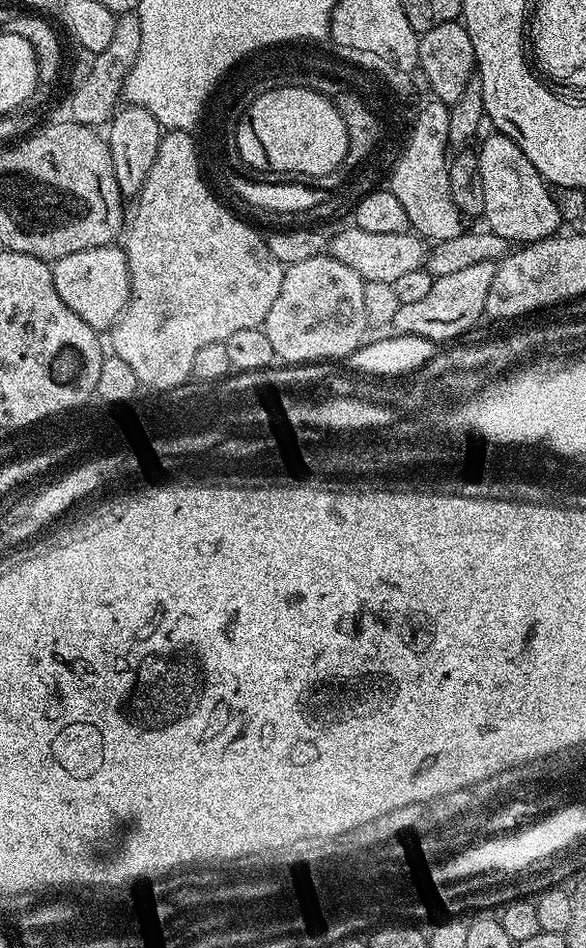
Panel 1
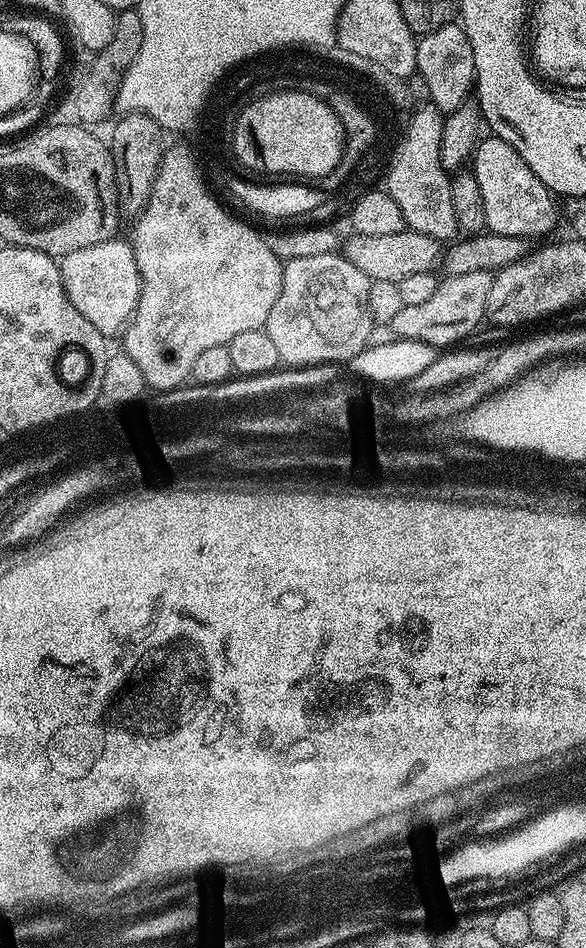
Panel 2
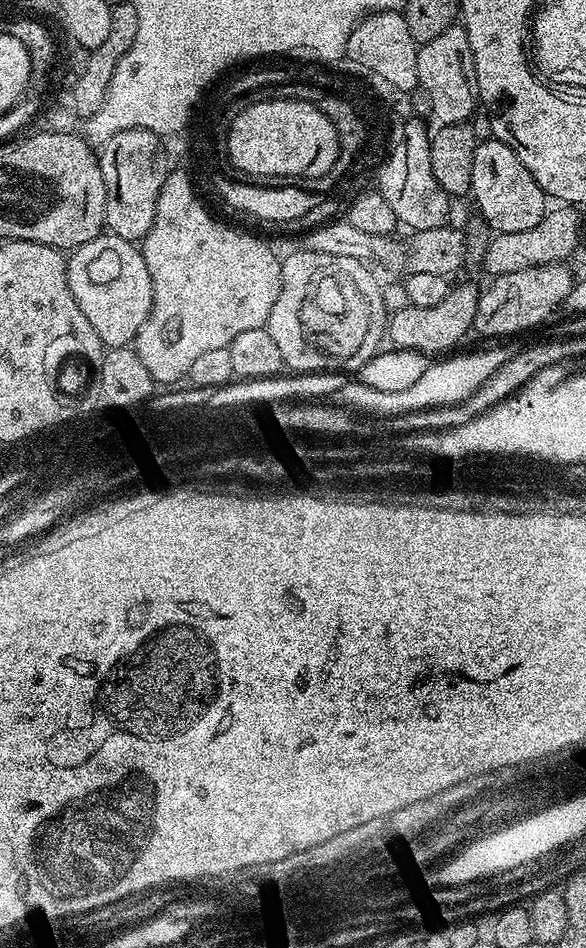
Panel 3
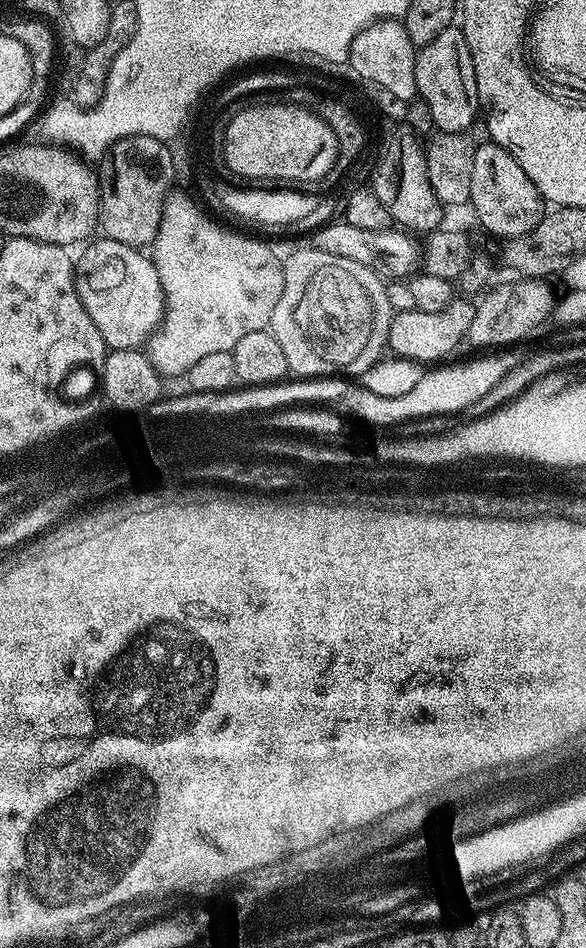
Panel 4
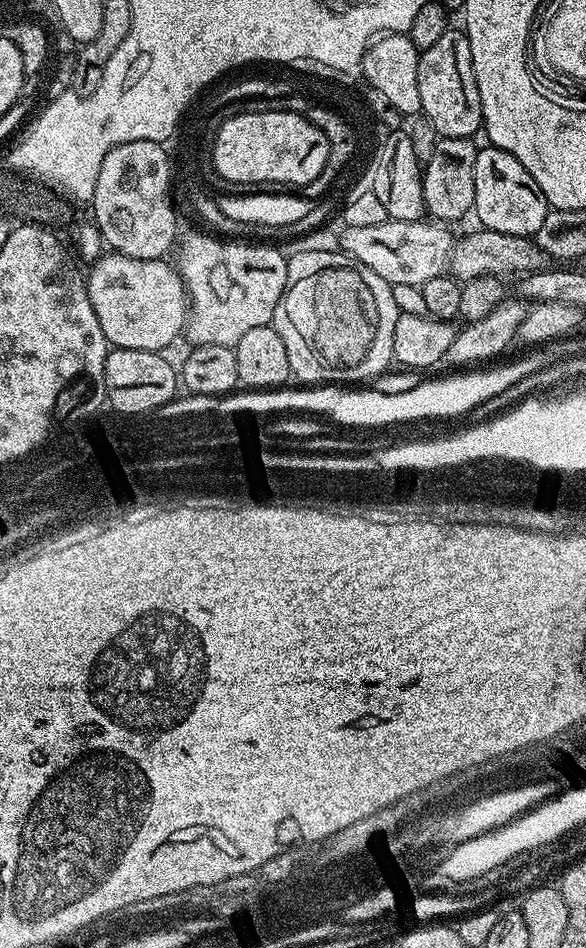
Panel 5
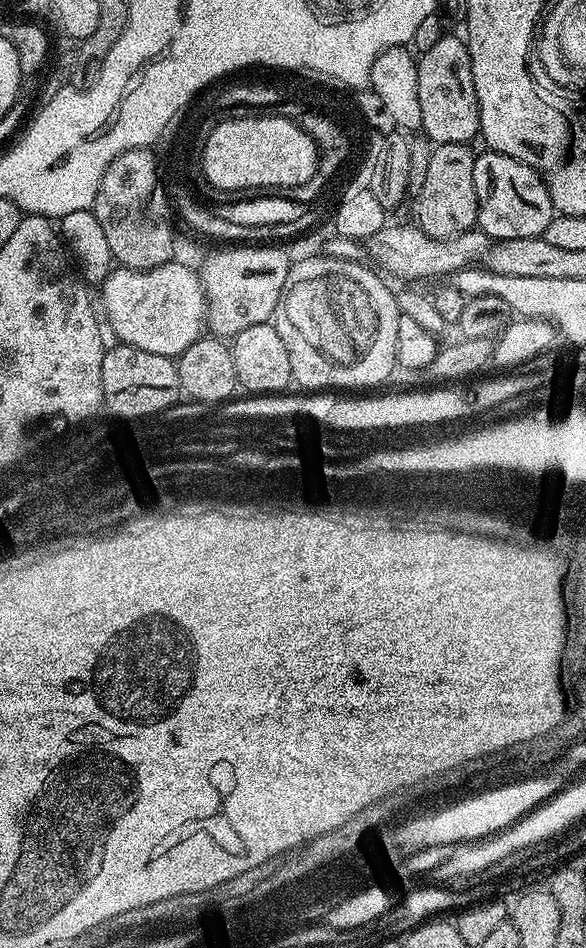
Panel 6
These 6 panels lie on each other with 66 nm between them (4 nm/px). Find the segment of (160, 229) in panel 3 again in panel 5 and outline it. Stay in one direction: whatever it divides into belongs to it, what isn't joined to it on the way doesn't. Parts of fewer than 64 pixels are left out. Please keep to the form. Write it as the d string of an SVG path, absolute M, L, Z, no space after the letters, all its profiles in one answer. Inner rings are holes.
M200 232L190 233L178 244L178 271L184 280L184 290L188 294L190 305L186 321L186 340L188 336L189 345L192 346L213 344L230 348L240 341L242 334L271 325L274 310L284 296L288 262L280 253L279 247L269 246L263 242L229 242L227 239Z

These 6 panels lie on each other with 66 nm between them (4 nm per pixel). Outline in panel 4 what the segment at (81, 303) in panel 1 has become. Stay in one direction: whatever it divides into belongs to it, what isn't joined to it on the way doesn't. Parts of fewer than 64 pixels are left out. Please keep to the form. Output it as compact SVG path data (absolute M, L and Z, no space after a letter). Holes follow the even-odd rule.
M93 239L75 261L78 298L82 298L90 322L98 326L98 334L109 349L139 349L161 327L164 318L164 287L158 270L143 251L117 240L99 239Z

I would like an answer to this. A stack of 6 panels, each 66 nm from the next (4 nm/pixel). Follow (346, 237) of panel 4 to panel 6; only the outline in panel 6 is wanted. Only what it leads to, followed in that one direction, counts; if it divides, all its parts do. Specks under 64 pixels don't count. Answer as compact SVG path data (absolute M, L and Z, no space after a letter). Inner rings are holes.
M386 224L382 230L369 237L366 250L382 266L385 273L392 273L408 282L418 278L432 278L444 274L453 275L461 268L469 267L483 259L493 244L492 237L479 228L463 232L450 240L434 240L416 224Z

